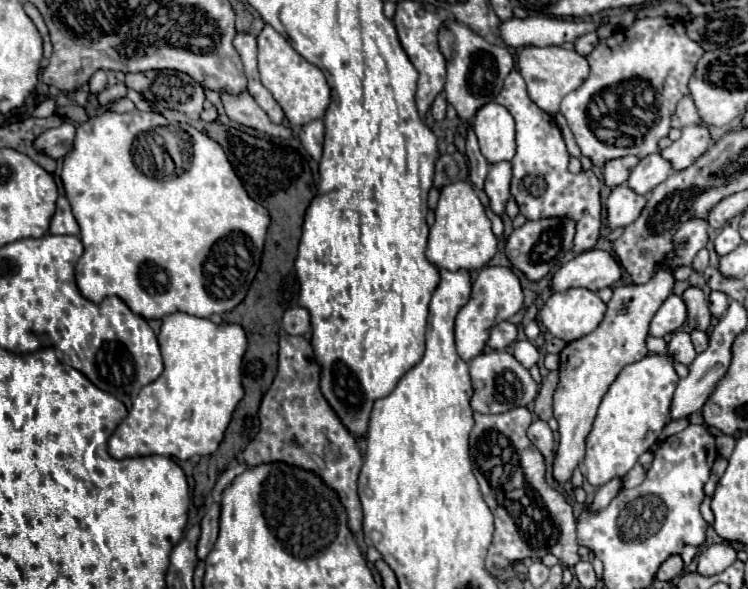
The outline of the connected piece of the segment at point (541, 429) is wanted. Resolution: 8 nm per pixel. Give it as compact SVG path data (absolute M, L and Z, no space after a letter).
M540 419L534 421L530 425L530 429L528 429L528 437L544 457L554 453L554 435L552 435L552 431L550 431L546 421L540 421Z

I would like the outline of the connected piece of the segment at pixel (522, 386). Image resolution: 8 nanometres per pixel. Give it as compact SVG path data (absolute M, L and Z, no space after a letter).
M508 351L480 353L470 361L470 377L474 387L472 409L478 413L506 413L514 407L526 407L538 395L538 383L530 377L528 369Z

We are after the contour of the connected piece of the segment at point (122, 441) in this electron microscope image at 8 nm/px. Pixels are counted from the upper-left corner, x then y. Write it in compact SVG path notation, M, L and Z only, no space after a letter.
M172 313L164 317L162 329L158 335L160 351L164 357L164 373L144 385L132 403L128 417L116 427L112 437L108 439L108 453L114 459L126 457L142 457L142 455L166 455L186 461L194 455L210 455L218 449L224 431L230 423L232 411L244 395L242 389L242 357L246 351L246 335L240 325L230 323L212 323L210 319L200 319L188 313Z

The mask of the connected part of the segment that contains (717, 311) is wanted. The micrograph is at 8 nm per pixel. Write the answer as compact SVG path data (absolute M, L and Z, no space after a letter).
M712 291L710 293L710 313L712 313L712 317L720 319L726 313L726 309L728 309L728 297L720 291Z

